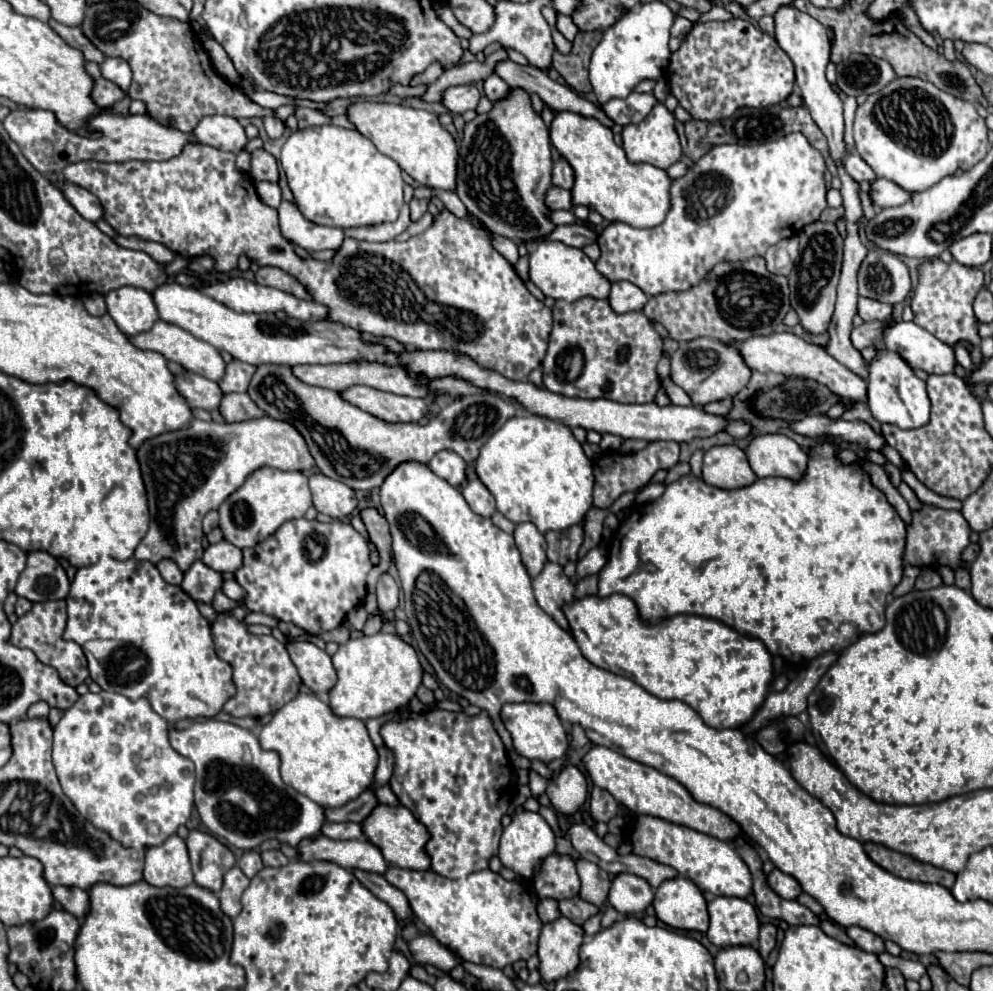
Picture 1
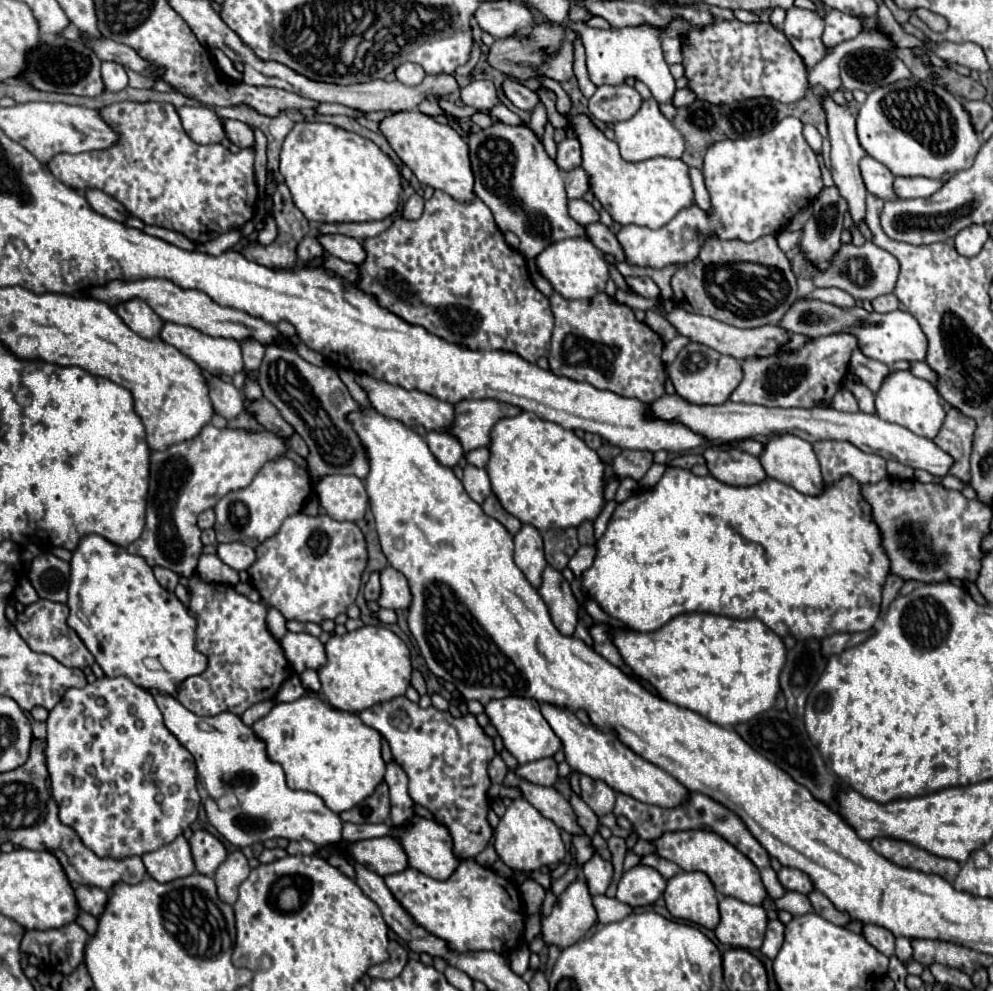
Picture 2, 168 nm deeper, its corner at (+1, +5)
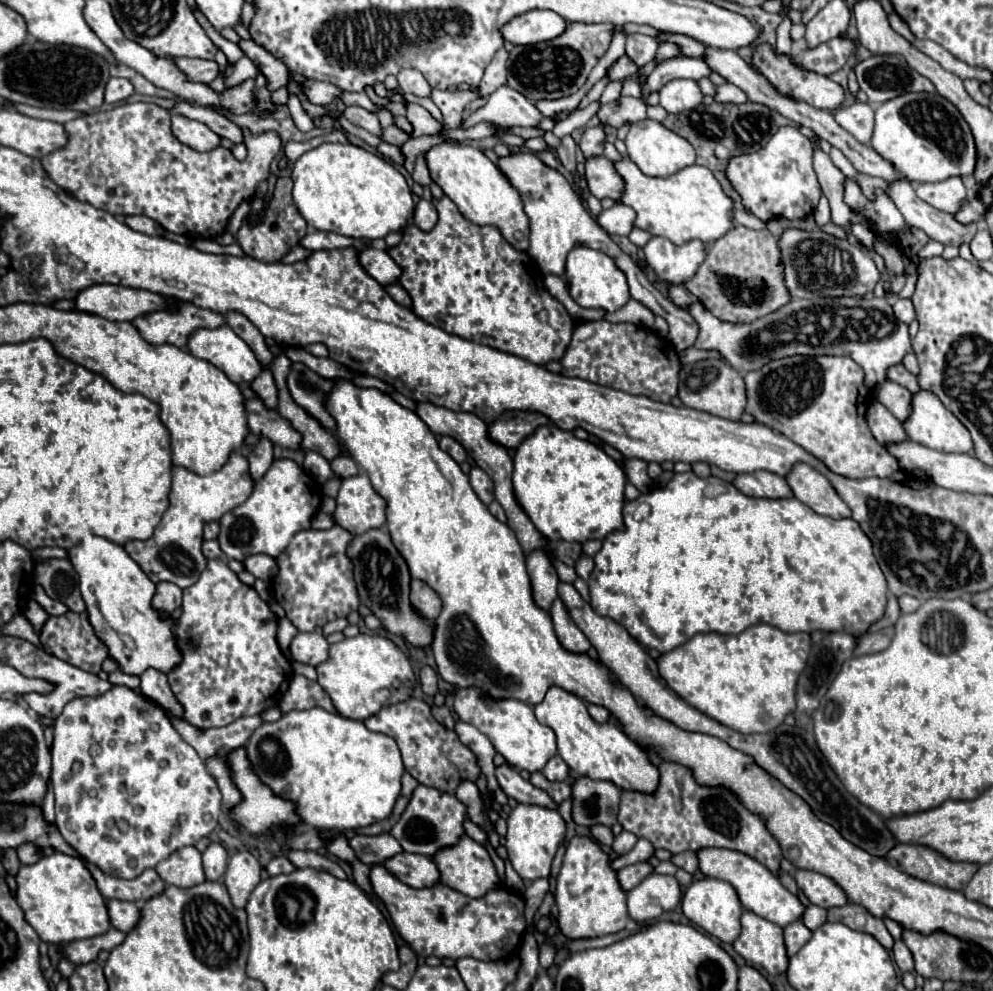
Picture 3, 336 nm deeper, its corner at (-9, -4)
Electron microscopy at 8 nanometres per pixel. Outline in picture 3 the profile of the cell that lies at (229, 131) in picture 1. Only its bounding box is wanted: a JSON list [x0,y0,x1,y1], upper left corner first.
[171,113,221,151]

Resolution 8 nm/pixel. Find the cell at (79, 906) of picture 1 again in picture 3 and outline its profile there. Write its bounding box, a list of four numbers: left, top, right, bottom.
[107,899,139,933]

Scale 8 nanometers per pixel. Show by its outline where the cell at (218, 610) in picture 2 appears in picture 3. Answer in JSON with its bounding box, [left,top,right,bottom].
[167,559,293,729]

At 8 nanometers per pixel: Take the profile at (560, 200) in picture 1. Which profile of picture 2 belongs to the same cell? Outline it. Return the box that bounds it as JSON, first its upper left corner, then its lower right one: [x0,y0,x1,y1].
[565,166,589,198]

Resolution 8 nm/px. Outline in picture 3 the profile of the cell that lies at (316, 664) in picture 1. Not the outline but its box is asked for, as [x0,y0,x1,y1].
[289,633,329,667]

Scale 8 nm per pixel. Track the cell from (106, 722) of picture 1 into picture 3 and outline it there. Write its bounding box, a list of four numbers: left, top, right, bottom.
[51,685,221,879]

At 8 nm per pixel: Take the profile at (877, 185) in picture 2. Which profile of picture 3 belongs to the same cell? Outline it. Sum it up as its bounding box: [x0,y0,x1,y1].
[885,179,977,247]

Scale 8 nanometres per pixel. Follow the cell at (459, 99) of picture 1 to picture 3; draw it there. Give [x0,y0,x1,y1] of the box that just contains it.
[460,85,541,129]

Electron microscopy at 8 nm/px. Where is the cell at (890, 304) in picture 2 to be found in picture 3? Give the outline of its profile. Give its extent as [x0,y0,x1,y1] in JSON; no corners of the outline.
[893,299,915,323]

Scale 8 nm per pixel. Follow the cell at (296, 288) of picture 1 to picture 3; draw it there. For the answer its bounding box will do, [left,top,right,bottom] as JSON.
[237,177,307,263]

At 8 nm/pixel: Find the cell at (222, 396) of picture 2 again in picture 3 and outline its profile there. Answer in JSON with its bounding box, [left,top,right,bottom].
[245,399,299,449]

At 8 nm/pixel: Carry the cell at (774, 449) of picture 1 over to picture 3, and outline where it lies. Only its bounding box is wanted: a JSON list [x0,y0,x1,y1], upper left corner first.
[785,461,851,519]

